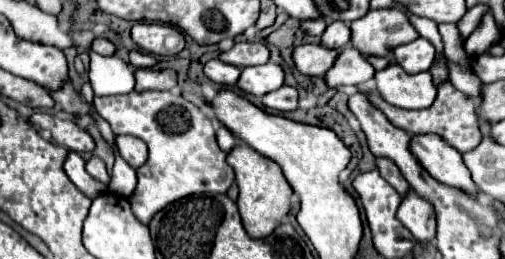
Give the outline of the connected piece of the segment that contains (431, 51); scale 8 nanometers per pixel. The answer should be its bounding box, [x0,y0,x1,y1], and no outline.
[393,38,435,72]

